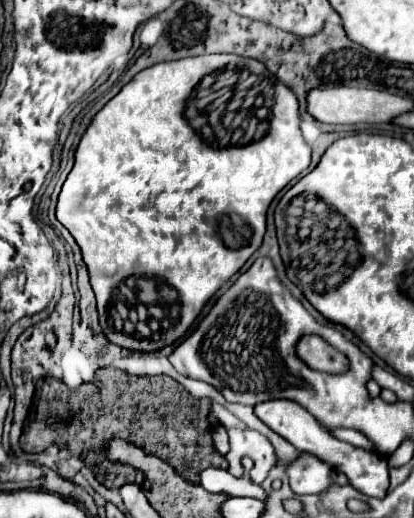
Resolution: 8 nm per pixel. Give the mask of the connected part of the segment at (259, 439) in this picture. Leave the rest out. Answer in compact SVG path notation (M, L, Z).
M229 429L229 453L225 455L227 463L229 463L229 473L235 477L243 475L243 467L241 467L241 459L243 457L251 457L253 459L253 469L249 471L249 477L255 485L261 485L267 477L267 473L271 471L275 457L273 457L273 449L271 443L265 435L257 433L257 431L237 431L237 429Z

